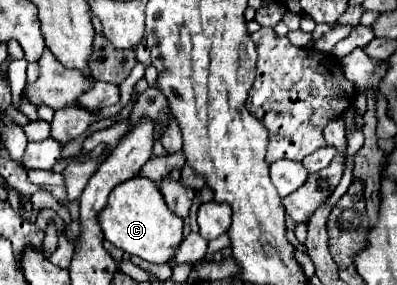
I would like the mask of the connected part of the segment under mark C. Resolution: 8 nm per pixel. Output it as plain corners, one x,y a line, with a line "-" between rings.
146,177
128,179
112,191
106,209
100,213
100,225
112,245
150,263
170,263
184,241
184,221
168,209
158,185

